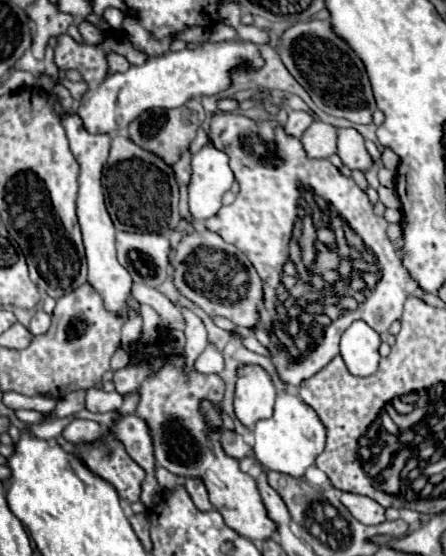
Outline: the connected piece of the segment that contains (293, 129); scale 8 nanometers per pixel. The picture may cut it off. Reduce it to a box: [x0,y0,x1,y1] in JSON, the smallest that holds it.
[285,111,313,137]

